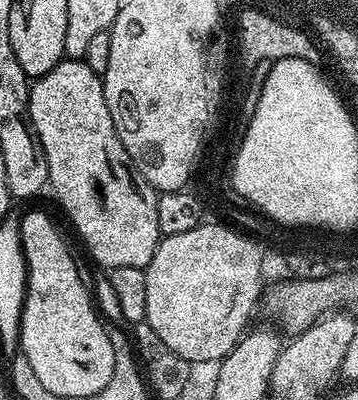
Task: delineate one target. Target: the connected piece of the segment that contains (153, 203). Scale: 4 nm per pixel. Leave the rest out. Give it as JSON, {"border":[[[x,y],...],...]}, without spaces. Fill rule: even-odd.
{"border":[[[64,57],[52,71],[30,84],[27,108],[31,128],[35,130],[35,136],[45,153],[49,191],[55,194],[56,201],[71,218],[76,233],[83,238],[83,243],[91,250],[92,257],[104,269],[145,269],[161,238],[157,225],[157,192],[136,175],[131,158],[127,156],[117,137],[113,117],[109,117],[109,109],[105,105],[105,89],[100,72],[89,69],[89,65],[83,59]]]}

